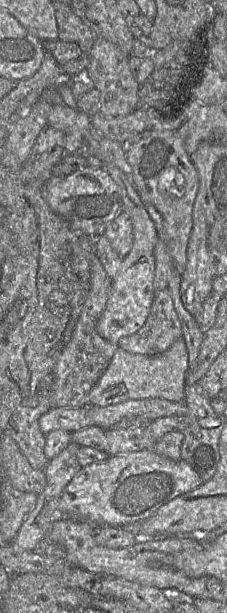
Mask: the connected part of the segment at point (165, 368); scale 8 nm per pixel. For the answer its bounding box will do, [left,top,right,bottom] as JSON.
[88,338,188,407]

